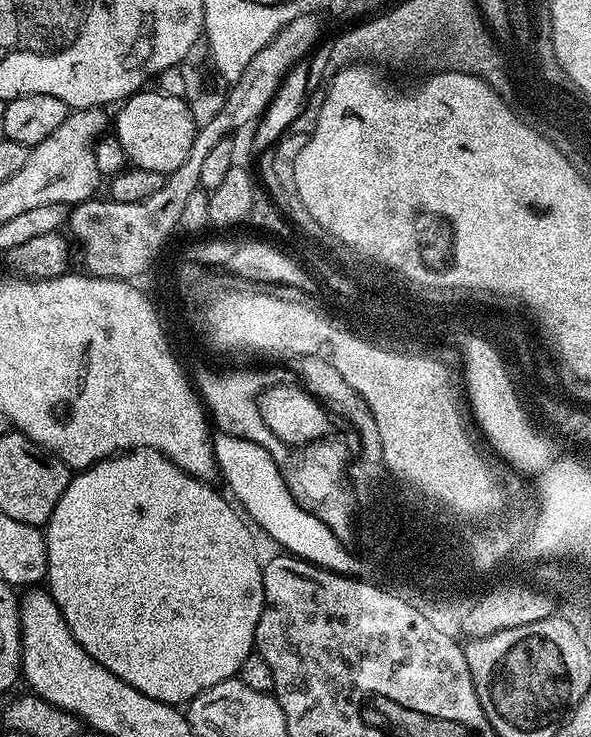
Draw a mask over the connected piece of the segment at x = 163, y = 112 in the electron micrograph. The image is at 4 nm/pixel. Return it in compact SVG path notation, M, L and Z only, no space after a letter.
M141 90L119 105L120 113L114 116L114 135L118 142L122 142L122 150L126 150L129 161L135 167L167 174L186 162L186 154L190 154L198 120L192 117L193 109L187 100L167 96L157 90L148 91Z

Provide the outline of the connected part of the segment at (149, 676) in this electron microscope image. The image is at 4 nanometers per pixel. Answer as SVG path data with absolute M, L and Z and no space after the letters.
M138 448L127 454L117 454L109 459L99 460L92 467L77 471L69 479L62 498L58 498L58 506L54 506L54 514L50 514L46 525L48 538L46 588L62 610L82 650L86 650L90 658L106 666L110 674L134 686L134 690L158 702L166 702L173 706L187 705L188 701L193 700L198 694L210 690L210 686L218 686L218 682L231 680L239 673L242 662L246 662L246 658L254 650L258 618L264 609L262 586L264 570L261 557L256 557L256 540L252 537L251 530L244 525L245 517L236 508L237 513L228 505L229 497L219 496L212 487L211 483L196 480L187 472L183 472L161 452Z

